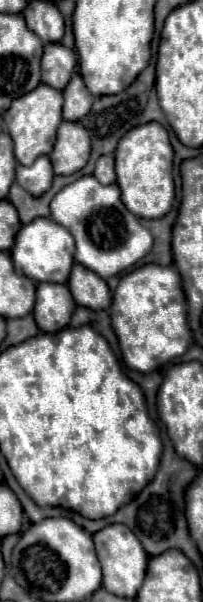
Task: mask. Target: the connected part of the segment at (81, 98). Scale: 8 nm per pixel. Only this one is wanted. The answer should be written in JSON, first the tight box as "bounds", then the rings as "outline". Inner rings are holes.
{"bounds":[63,72,93,122],"outline":[[[75,72],[73,78],[69,80],[69,86],[63,90],[63,98],[65,98],[63,118],[73,122],[81,120],[91,110],[91,104],[93,104],[93,96],[85,88],[79,72]]]}

